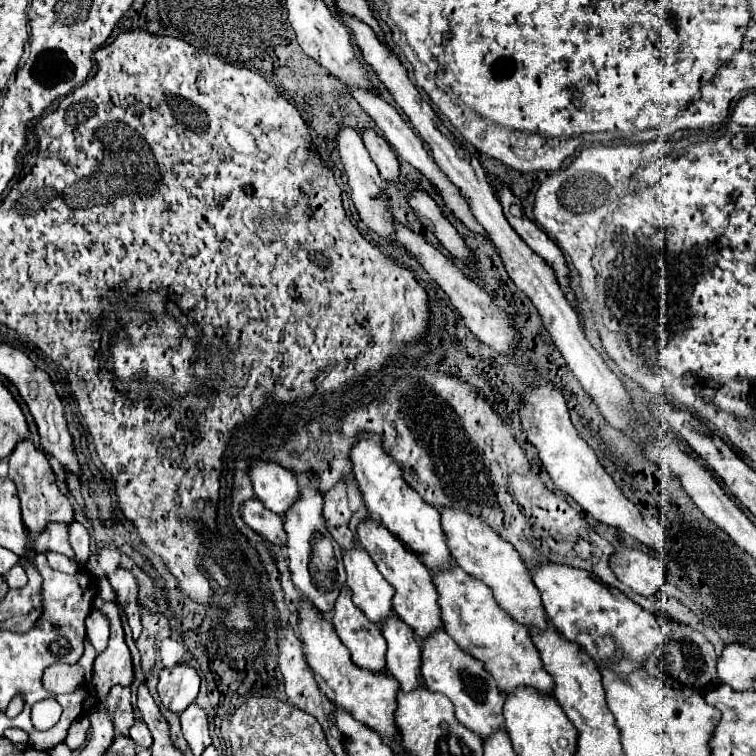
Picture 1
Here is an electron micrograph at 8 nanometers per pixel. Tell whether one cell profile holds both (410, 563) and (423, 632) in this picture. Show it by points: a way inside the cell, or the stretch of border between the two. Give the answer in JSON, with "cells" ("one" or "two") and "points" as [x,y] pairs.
{"cells":"one","points":[[424,594]]}

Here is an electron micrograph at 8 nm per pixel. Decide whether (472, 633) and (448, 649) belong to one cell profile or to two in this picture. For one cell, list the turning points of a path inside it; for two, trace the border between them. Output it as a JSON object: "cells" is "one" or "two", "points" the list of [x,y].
{"cells":"two","points":[[443,629],[465,653],[473,655],[474,658],[484,663],[484,668],[496,681],[500,694],[505,697]]}

